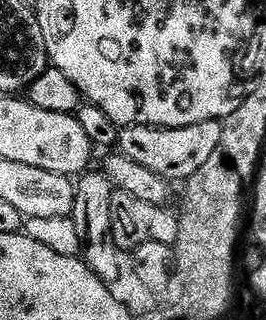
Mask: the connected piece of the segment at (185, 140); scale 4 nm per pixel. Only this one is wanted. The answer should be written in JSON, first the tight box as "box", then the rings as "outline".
{"box":[116,120,223,181],"outline":[[[205,120],[191,127],[172,129],[152,128],[150,125],[131,125],[119,130],[116,145],[134,163],[146,167],[167,181],[187,178],[201,170],[208,159],[217,156],[223,139],[222,121]]]}

